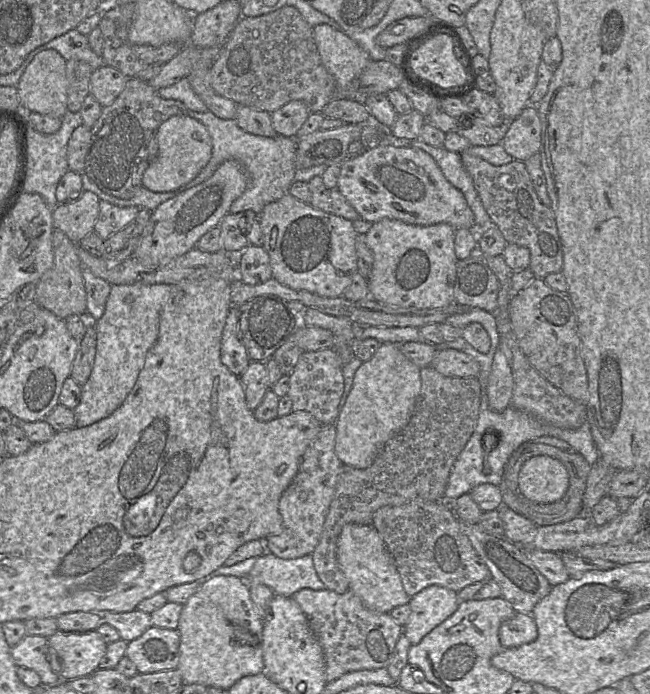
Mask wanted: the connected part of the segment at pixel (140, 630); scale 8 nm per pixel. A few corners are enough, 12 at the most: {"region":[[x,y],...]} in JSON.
{"region":[[138,609],[104,613],[102,621],[126,642],[152,626],[151,615]]}

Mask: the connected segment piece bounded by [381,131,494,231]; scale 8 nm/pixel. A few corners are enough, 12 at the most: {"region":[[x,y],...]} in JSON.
{"region":[[382,135],[395,147],[418,148],[435,160],[445,178],[463,193],[474,229],[494,225],[460,154],[420,139]]}

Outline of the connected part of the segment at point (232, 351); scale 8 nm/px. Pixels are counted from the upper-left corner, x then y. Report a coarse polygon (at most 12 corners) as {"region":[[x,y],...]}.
{"region":[[232,305],[221,339],[221,361],[237,376],[251,362],[239,338]]}

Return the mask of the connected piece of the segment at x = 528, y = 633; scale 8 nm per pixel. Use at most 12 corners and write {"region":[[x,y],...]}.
{"region":[[516,612],[499,628],[504,648],[531,643],[537,626],[531,614]]}

